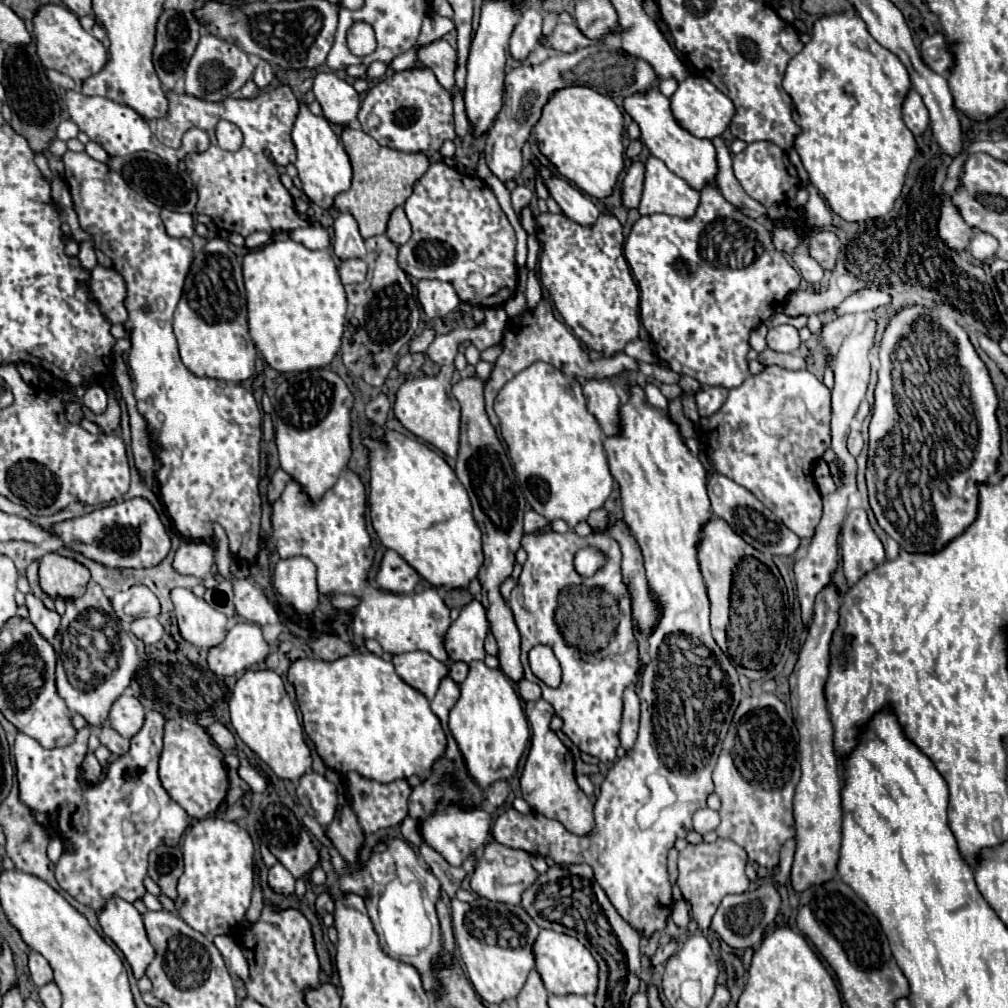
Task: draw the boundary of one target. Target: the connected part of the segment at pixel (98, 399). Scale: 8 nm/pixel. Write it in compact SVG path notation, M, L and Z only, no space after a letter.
M100 385L88 387L84 397L82 397L82 403L86 407L90 407L94 413L102 413L106 409L106 401L108 401L108 395L106 395L106 391Z

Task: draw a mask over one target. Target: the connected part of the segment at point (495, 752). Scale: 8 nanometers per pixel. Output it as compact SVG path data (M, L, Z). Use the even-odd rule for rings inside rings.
M472 661L468 677L460 685L460 699L450 711L450 731L460 745L470 775L480 787L498 779L510 779L530 739L528 721L514 685L500 669L490 669L484 661Z

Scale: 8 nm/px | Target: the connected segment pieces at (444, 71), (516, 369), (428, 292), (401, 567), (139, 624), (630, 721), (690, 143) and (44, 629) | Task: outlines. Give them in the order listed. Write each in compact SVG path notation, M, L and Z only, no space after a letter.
M438 39L430 45L422 45L416 49L416 59L430 67L438 77L440 85L446 89L454 87L454 69L456 69L456 49L448 45L448 41Z
M540 299L540 303L534 309L528 309L522 315L508 319L508 325L504 329L504 339L502 339L502 353L496 359L496 363L492 367L492 375L484 387L486 413L488 413L490 423L496 429L500 427L500 421L492 409L492 401L496 399L498 391L504 387L506 381L510 381L516 373L520 373L522 369L526 369L534 361L546 361L570 377L598 377L598 379L602 379L602 377L614 377L620 371L636 369L636 361L632 357L628 357L626 353L618 353L618 355L606 359L600 353L588 351L588 347L582 341L578 341L578 337L574 337L572 331L560 319L554 317L552 303L548 299Z
M422 279L418 281L416 289L418 289L418 301L428 317L450 315L460 305L460 299L450 283L438 279Z
M388 549L382 557L382 563L378 567L374 581L376 581L378 587L388 589L388 591L410 593L418 587L422 577L396 551Z
M156 617L136 619L130 629L144 643L158 643L162 639L162 635L164 635L164 627L160 625L160 621Z
M630 685L624 691L624 715L622 715L622 729L620 729L620 741L626 751L634 747L638 735L638 721L640 721L640 699L634 687Z
M656 87L648 93L638 93L628 99L624 99L624 109L630 113L630 117L640 125L642 129L642 143L650 149L654 157L666 163L666 167L684 179L692 189L702 191L708 185L714 185L718 165L716 165L716 147L708 139L698 139L690 135L686 129L678 125L670 111L670 99L664 97Z
M34 593L26 595L26 605L30 611L30 621L36 625L44 639L52 641L60 627L60 615L54 609L46 609L46 605Z

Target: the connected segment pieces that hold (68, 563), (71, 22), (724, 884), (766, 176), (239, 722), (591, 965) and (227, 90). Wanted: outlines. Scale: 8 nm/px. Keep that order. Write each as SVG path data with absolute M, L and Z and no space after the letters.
M48 553L40 561L40 585L52 597L82 597L88 581L90 571L76 559Z
M44 5L34 17L34 33L38 39L38 57L46 69L56 69L76 81L80 87L88 77L96 75L108 63L106 47L88 31L82 29L80 19L60 5Z
M716 839L714 843L698 843L688 845L684 851L680 851L678 857L678 887L684 895L684 899L690 903L692 917L696 919L700 929L708 929L712 915L716 913L720 901L724 895L730 893L744 893L750 885L744 869L746 869L746 853L740 845L728 839Z
M770 141L748 143L742 153L732 155L732 169L734 169L736 179L744 187L744 191L768 209L770 219L774 219L774 221L792 219L792 223L796 227L804 225L804 211L796 205L796 199L794 199L800 179L798 179L794 165L788 159L788 155L778 145L774 145Z
M248 669L234 685L230 705L230 719L238 737L264 761L280 779L298 781L310 767L312 757L304 739L304 729L298 721L296 709L284 689L280 675L272 669Z
M542 929L534 941L532 953L534 953L536 969L548 993L554 993L554 995L568 995L568 993L594 995L596 993L598 963L594 961L592 953L588 953L588 949L580 941L576 941L576 937L568 937L564 933Z
M202 35L186 69L186 77L184 77L186 93L200 97L204 101L224 101L236 89L240 89L252 77L252 73L254 73L254 65L248 53L244 53L238 45L220 39L216 35Z

